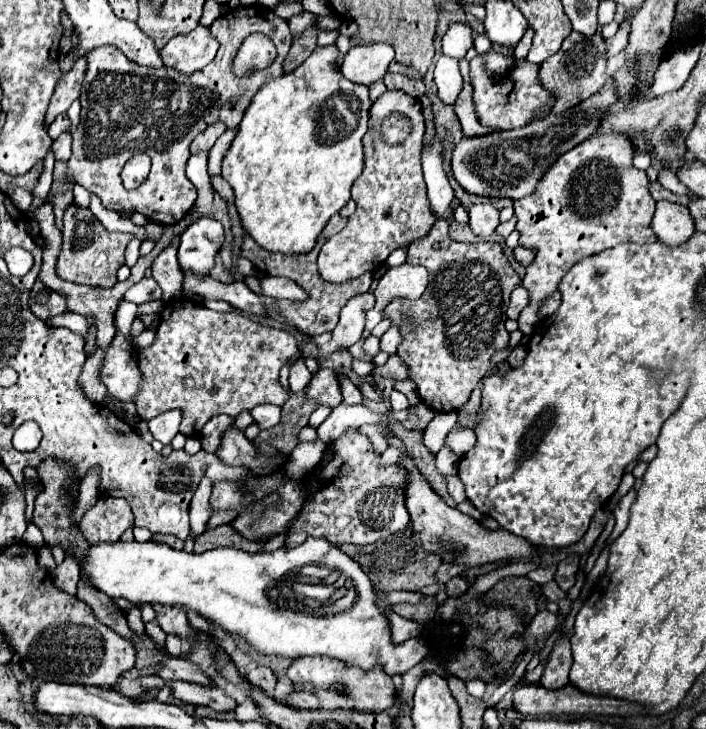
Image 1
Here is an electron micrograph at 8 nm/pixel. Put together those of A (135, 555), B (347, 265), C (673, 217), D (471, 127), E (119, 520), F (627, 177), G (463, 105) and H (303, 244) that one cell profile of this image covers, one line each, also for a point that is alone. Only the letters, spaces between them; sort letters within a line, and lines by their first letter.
A
B
C
D G
E
F
H

